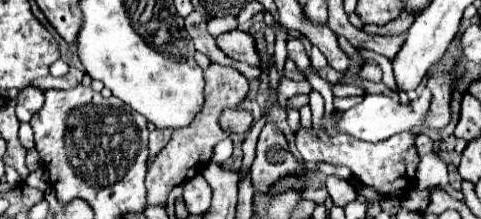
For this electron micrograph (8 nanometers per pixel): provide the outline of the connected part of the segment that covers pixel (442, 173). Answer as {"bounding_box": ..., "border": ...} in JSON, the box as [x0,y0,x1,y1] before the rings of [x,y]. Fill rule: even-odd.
{"bounding_box":[416,136,464,201],"border":[[[418,136],[416,150],[420,154],[420,164],[416,172],[416,188],[426,190],[428,186],[442,186],[450,196],[464,201],[463,194],[450,186],[448,168],[444,160],[434,152],[434,142],[428,136]]]}

